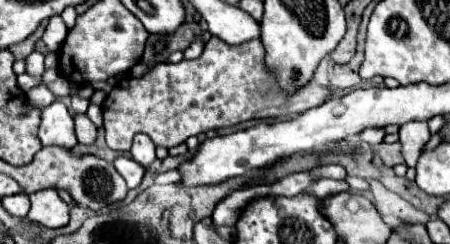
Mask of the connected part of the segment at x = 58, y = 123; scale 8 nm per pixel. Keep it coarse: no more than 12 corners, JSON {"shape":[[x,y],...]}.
{"shape":[[61,101],[41,109],[43,145],[75,147],[73,117]]}

